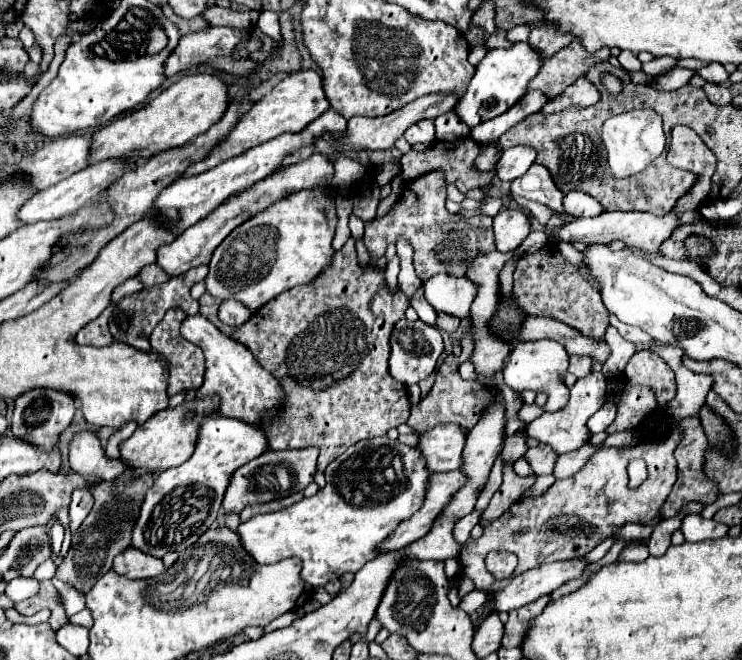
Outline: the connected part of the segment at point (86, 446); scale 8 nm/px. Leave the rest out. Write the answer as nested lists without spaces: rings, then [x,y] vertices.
[[[89,431],[73,437],[69,445],[69,463],[81,477],[97,477],[103,481],[113,481],[127,471],[127,465],[123,465],[121,459],[109,459],[105,455],[99,439]]]

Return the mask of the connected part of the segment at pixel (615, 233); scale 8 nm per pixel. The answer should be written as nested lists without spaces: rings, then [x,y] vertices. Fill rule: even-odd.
[[[611,211],[611,213],[603,213],[603,215],[597,215],[595,219],[577,219],[573,223],[565,223],[561,227],[551,227],[551,237],[559,239],[559,241],[565,241],[565,243],[585,243],[585,245],[591,245],[591,243],[611,243],[615,239],[621,239],[625,241],[627,245],[635,245],[647,253],[657,253],[659,251],[659,243],[663,239],[667,239],[675,227],[683,225],[683,223],[693,223],[695,219],[699,217],[697,211],[689,211],[689,213],[667,213],[663,217],[655,217],[651,213],[623,213],[623,211]]]

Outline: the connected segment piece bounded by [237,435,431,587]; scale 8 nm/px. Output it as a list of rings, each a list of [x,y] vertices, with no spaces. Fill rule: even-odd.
[[[373,437],[351,445],[339,459],[331,461],[325,469],[327,485],[317,491],[313,497],[305,497],[299,503],[265,515],[255,515],[249,521],[241,523],[237,533],[241,535],[243,547],[253,555],[257,563],[277,563],[281,559],[297,557],[301,559],[301,579],[311,587],[323,587],[331,579],[337,579],[345,573],[355,573],[363,563],[391,551],[379,551],[379,543],[399,527],[403,519],[409,519],[423,507],[423,495],[427,491],[431,471],[423,463],[423,453],[419,447],[403,445],[389,437]]]

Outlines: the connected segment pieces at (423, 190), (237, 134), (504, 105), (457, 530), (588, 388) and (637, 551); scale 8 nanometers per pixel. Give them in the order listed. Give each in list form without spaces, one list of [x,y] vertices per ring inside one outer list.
[[[443,171],[421,175],[415,179],[415,183],[403,183],[401,197],[393,203],[391,211],[385,217],[365,223],[363,243],[373,259],[381,259],[387,251],[387,245],[397,243],[399,239],[405,239],[413,245],[413,267],[421,281],[427,281],[437,273],[463,277],[473,259],[495,249],[491,217],[461,217],[445,209]]]
[[[307,69],[307,71],[297,71],[287,75],[283,81],[279,81],[265,97],[261,97],[243,117],[241,121],[235,125],[235,131],[231,131],[231,135],[227,135],[201,163],[191,165],[183,177],[191,177],[191,175],[199,175],[205,173],[213,167],[217,167],[219,163],[255,147],[261,145],[281,133],[297,133],[303,131],[311,121],[315,121],[321,113],[325,113],[329,109],[329,101],[325,97],[323,91],[323,75],[319,75],[319,71]]]
[[[527,41],[515,43],[507,49],[491,49],[485,55],[485,59],[475,67],[475,75],[469,83],[469,89],[465,97],[457,103],[455,111],[469,127],[475,127],[481,121],[501,115],[525,95],[529,81],[539,73],[541,65],[543,65],[543,55],[539,55],[539,51],[531,47]]]
[[[473,511],[473,513],[465,515],[463,519],[459,519],[459,521],[455,523],[455,527],[453,527],[453,537],[455,537],[455,539],[469,539],[469,533],[471,533],[471,529],[479,523],[479,517],[481,517],[481,513]]]
[[[593,371],[587,377],[577,379],[577,381],[579,381],[579,389],[577,387],[570,389],[570,399],[565,409],[559,409],[555,413],[543,413],[533,423],[529,423],[529,429],[527,429],[529,437],[535,437],[541,443],[551,445],[557,455],[577,451],[577,449],[581,449],[583,445],[589,443],[591,431],[587,427],[587,421],[605,403],[605,375],[601,371]]]
[[[643,543],[643,545],[631,545],[631,547],[623,549],[621,555],[619,555],[619,561],[635,561],[635,563],[639,563],[639,561],[645,561],[647,557],[649,557],[649,551],[647,551],[647,545]]]

